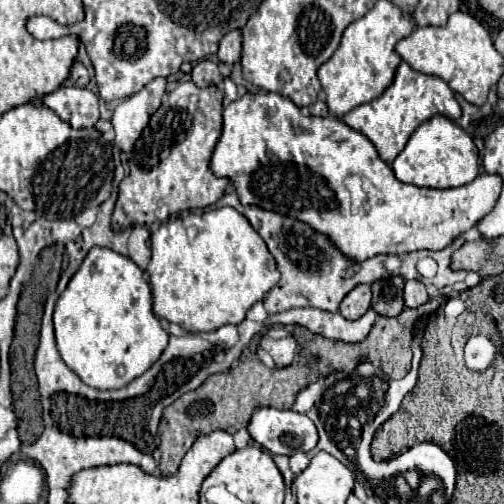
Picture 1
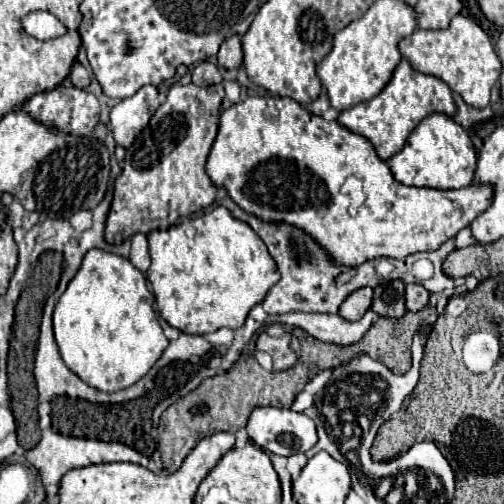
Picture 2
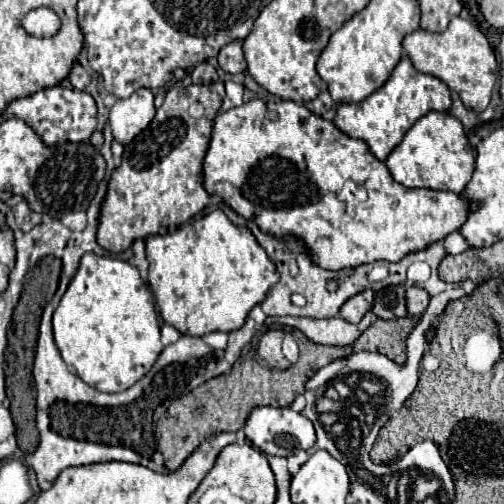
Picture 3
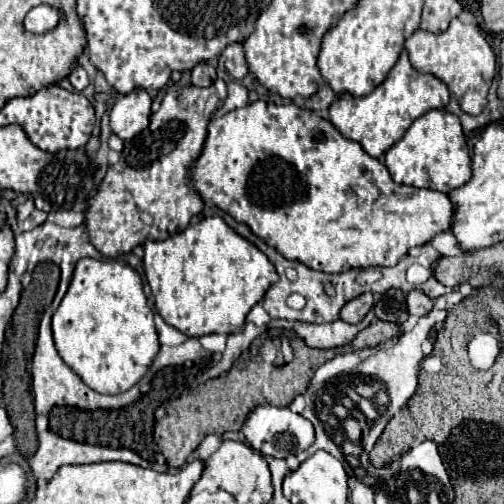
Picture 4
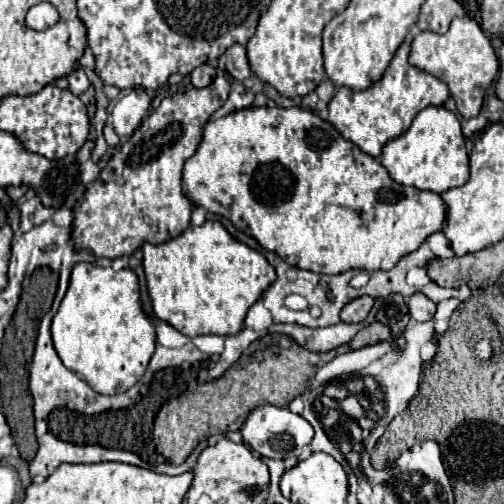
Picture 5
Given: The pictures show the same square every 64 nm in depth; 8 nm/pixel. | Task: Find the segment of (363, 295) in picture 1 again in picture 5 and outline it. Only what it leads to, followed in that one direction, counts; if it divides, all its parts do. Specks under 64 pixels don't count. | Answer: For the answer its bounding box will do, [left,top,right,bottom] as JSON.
[340,296,374,322]

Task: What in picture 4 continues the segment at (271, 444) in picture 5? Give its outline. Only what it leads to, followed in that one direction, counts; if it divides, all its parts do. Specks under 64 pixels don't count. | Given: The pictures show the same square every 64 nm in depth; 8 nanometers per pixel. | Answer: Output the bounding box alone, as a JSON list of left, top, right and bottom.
[242,404,314,458]

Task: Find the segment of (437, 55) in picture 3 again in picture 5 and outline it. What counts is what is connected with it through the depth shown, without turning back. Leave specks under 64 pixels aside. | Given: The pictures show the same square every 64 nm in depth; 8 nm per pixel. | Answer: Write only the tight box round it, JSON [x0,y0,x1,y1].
[410,18,498,118]

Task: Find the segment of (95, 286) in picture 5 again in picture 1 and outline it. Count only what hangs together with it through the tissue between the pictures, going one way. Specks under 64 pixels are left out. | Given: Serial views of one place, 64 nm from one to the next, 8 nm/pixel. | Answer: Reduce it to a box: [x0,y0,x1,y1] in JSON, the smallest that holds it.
[54,246,168,390]

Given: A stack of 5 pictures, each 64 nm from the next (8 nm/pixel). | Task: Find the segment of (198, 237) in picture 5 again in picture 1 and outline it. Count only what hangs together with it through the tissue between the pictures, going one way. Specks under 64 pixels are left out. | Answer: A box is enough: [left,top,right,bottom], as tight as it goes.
[146,208,280,332]

